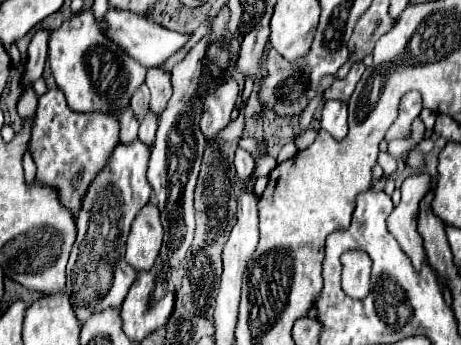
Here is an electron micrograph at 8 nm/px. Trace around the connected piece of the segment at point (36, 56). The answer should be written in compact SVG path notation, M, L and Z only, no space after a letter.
M37 30L31 44L29 44L29 56L27 56L27 64L25 64L25 72L21 78L21 84L33 84L37 78L41 78L43 74L43 66L45 66L45 50L47 50L47 42L49 42L51 32L49 30Z

